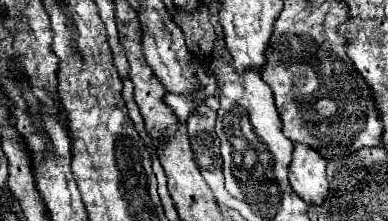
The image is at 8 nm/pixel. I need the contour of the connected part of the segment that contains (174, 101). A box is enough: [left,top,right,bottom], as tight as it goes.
[162,95,194,125]

